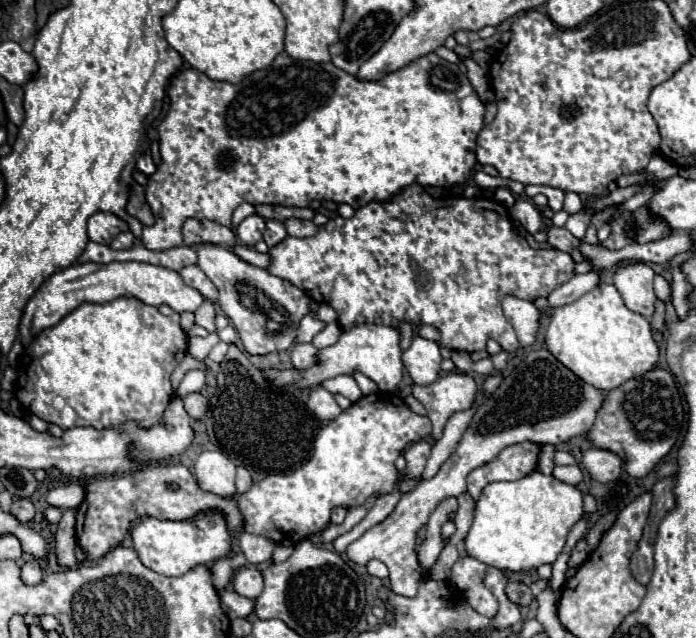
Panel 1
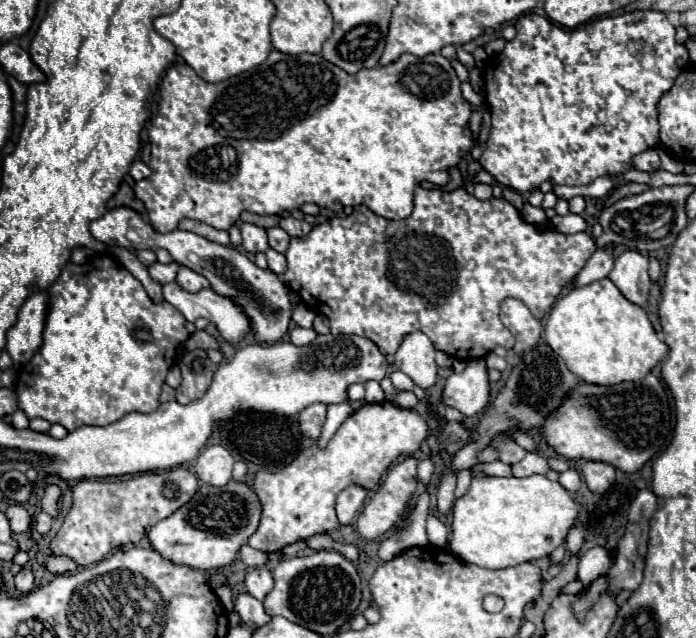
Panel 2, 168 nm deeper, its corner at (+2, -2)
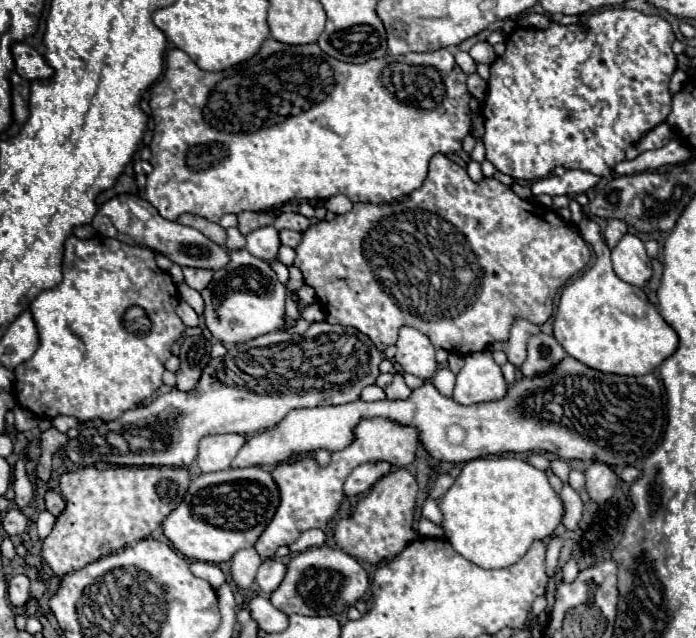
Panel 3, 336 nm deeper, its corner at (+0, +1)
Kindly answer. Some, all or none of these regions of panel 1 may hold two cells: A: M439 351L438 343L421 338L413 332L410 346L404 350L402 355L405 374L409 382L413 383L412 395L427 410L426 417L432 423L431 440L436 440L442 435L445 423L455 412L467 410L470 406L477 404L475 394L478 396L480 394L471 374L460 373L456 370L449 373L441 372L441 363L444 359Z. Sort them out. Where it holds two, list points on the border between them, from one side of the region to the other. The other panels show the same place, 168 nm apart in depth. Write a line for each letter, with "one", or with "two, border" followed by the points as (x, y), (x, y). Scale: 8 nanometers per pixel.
A: two, border (441, 372), (439, 377), (430, 383), (413, 384)

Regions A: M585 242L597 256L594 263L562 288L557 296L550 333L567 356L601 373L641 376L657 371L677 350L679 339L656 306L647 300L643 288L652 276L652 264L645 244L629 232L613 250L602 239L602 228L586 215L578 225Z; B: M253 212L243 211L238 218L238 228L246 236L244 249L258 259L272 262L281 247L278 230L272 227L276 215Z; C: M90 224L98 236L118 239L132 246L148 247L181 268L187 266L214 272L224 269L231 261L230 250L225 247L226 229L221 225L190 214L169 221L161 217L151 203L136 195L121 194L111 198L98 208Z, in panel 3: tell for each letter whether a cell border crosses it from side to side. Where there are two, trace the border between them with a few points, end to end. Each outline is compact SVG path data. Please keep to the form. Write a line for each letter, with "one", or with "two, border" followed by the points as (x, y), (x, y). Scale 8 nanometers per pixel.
A: two, border (610, 250), (609, 257), (612, 270), (622, 280), (639, 286), (642, 289)
B: two, border (271, 226), (266, 225), (254, 228), (246, 236)
C: two, border (175, 220), (186, 226), (196, 228), (216, 243), (224, 246)

